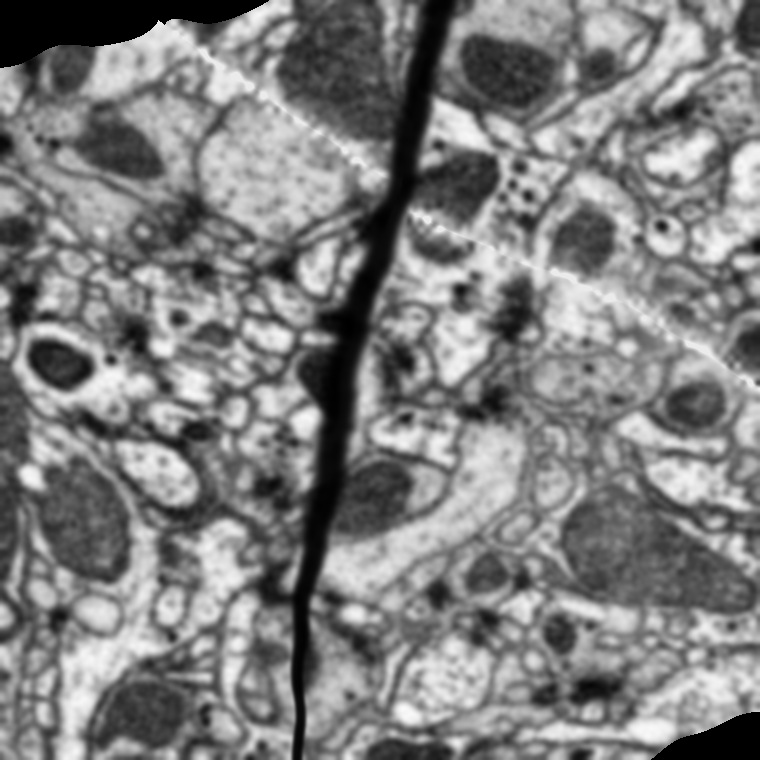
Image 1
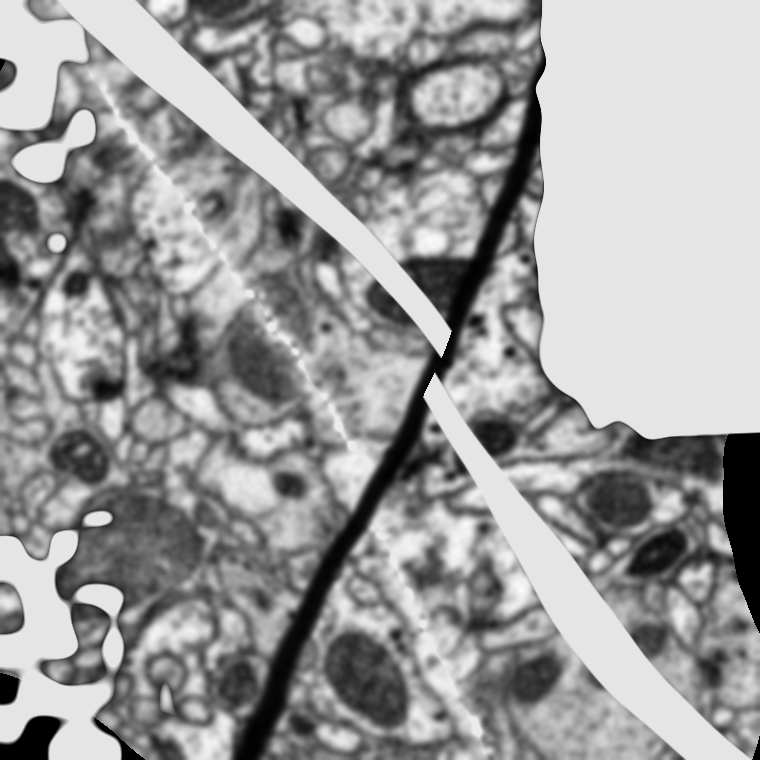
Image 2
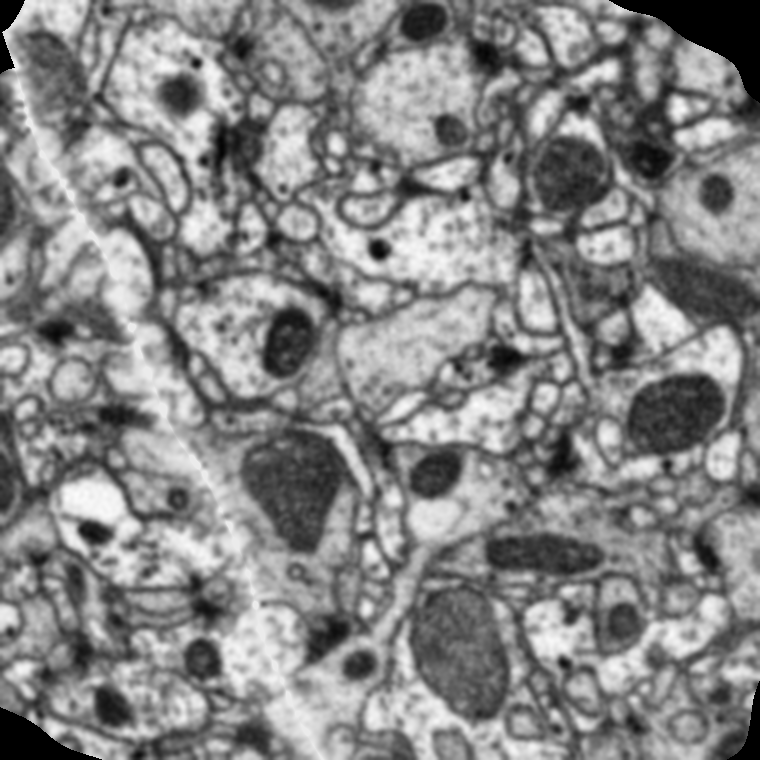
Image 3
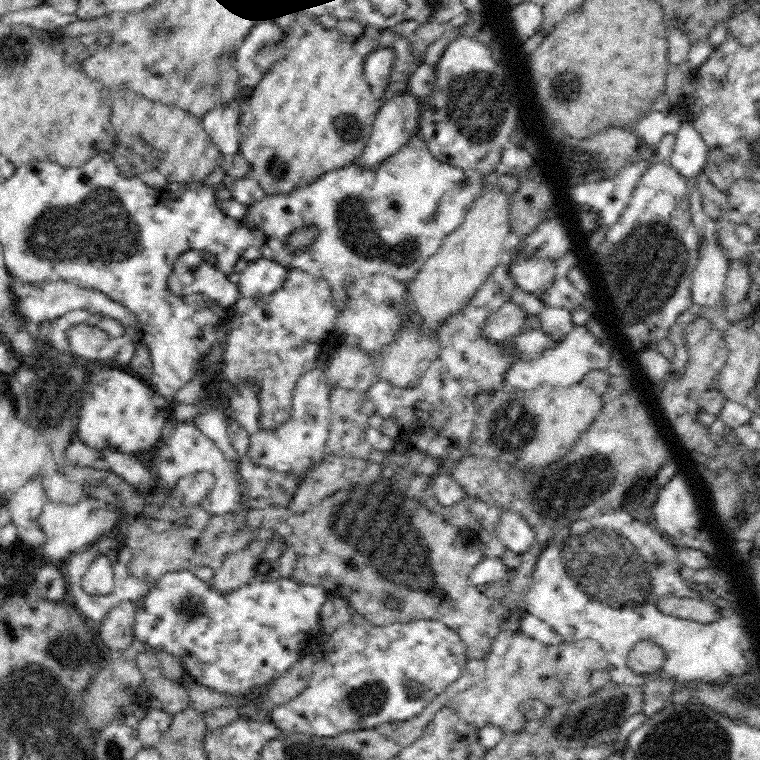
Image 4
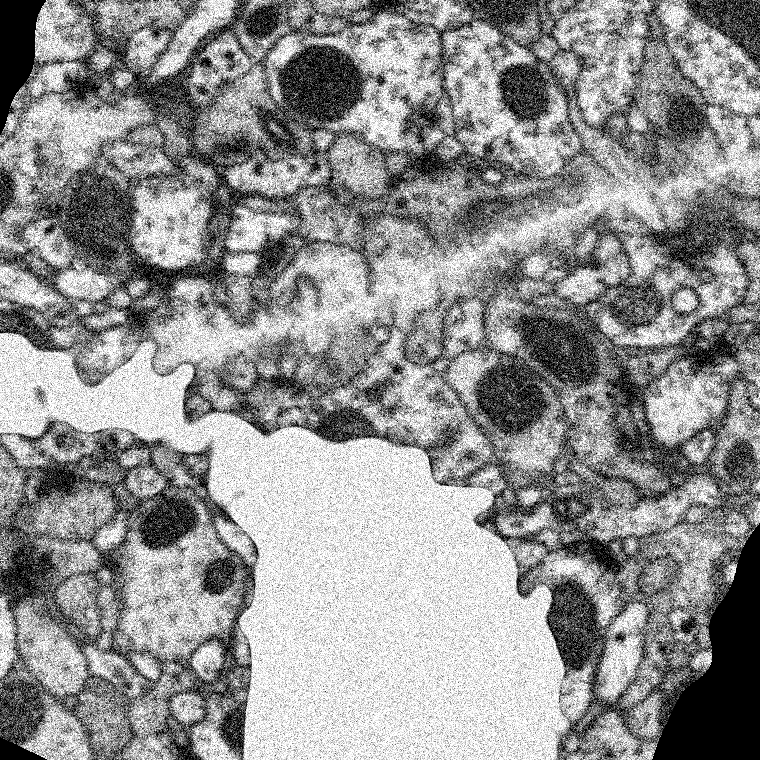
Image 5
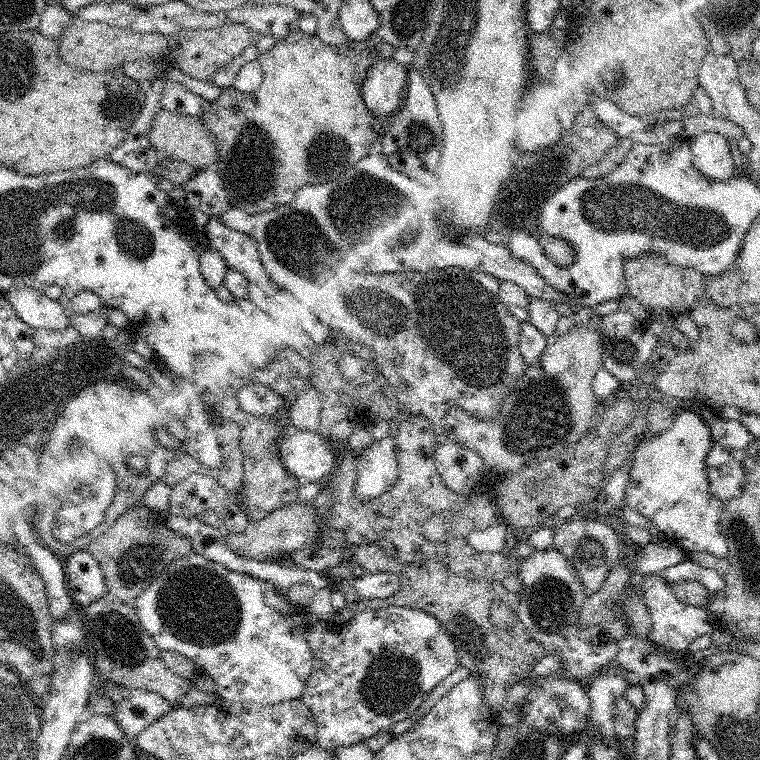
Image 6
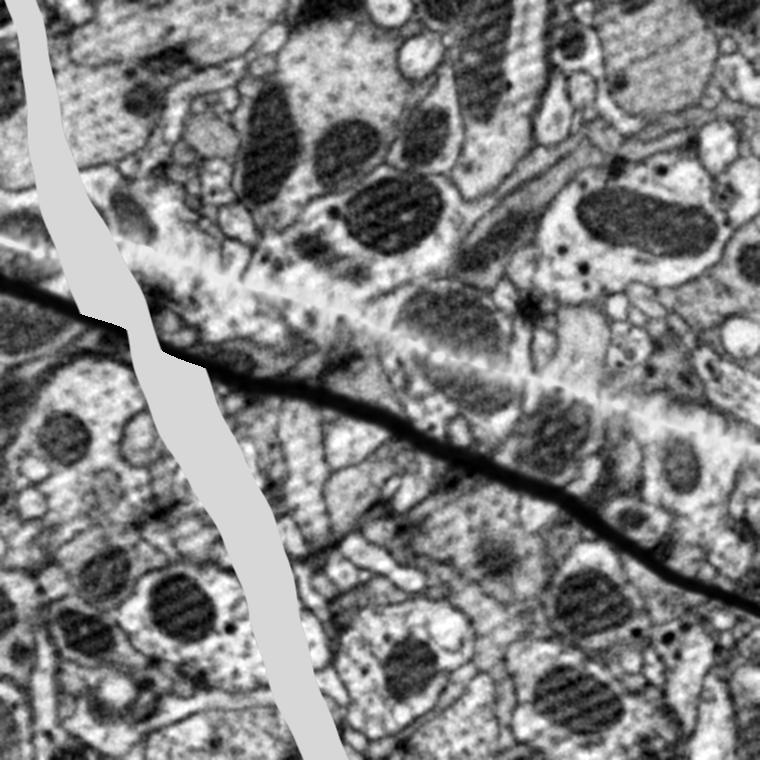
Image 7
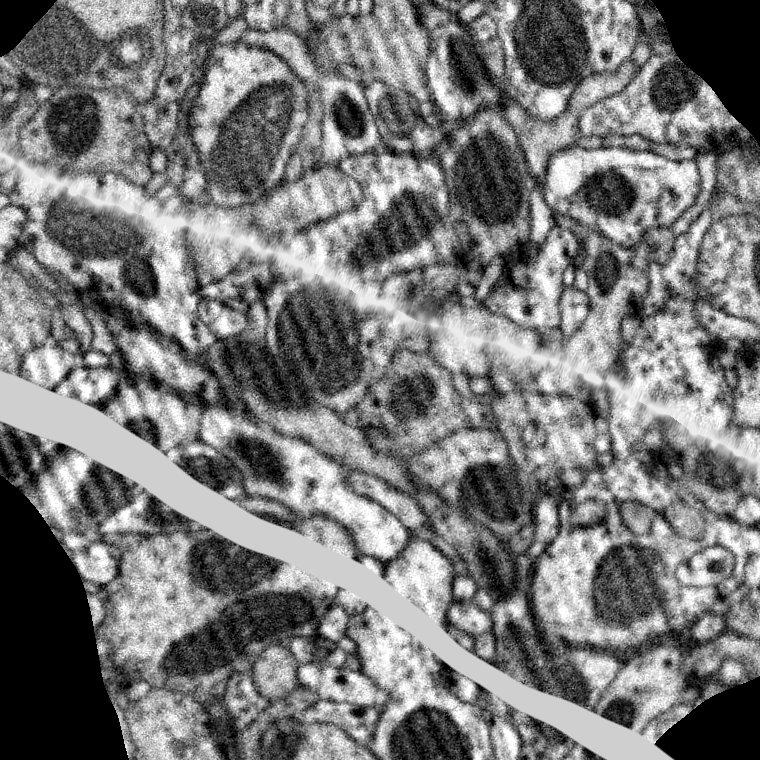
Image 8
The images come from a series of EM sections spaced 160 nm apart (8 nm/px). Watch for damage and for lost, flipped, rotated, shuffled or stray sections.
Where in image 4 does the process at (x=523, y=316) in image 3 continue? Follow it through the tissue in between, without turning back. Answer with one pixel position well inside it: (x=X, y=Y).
(x=533, y=274)

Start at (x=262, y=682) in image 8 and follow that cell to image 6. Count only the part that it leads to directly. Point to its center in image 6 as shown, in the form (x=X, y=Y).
(x=178, y=138)

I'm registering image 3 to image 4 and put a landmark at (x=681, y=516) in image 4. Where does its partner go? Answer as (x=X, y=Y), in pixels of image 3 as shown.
(x=547, y=629)

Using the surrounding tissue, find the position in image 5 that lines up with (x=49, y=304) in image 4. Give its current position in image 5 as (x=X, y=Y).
(x=55, y=294)

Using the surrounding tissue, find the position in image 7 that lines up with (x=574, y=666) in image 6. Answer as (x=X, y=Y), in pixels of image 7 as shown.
(x=591, y=661)

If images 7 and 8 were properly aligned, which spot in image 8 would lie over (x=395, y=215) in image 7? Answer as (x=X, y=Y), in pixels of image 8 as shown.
(x=256, y=461)

